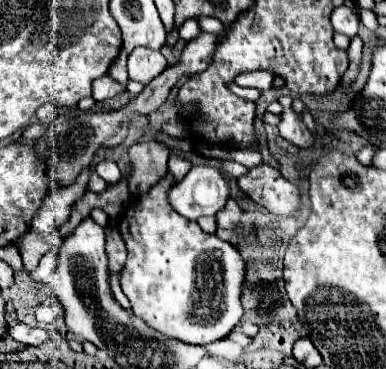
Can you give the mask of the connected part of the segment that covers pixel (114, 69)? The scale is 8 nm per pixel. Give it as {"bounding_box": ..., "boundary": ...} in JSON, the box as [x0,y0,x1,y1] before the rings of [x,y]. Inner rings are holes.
{"bounding_box":[107,48,129,86],"boundary":[[[123,48],[119,50],[119,54],[117,54],[117,58],[113,60],[113,64],[111,64],[111,68],[109,68],[107,74],[109,74],[113,80],[117,80],[119,84],[127,86],[127,82],[129,82],[129,76],[127,76],[127,54],[123,54]]]}

